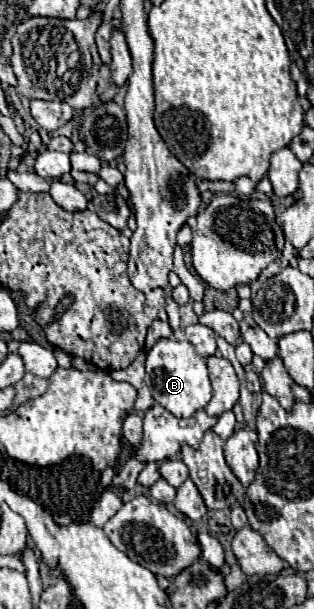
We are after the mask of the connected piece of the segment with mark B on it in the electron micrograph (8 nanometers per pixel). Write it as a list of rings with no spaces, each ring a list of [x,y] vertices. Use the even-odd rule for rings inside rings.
[[[177,338],[159,340],[151,348],[151,352],[147,352],[145,368],[147,368],[145,384],[149,386],[155,402],[159,402],[165,410],[179,418],[191,416],[193,412],[205,408],[207,402],[211,400],[211,382],[207,376],[205,358],[199,356],[193,344],[187,340],[183,342],[179,342]]]

